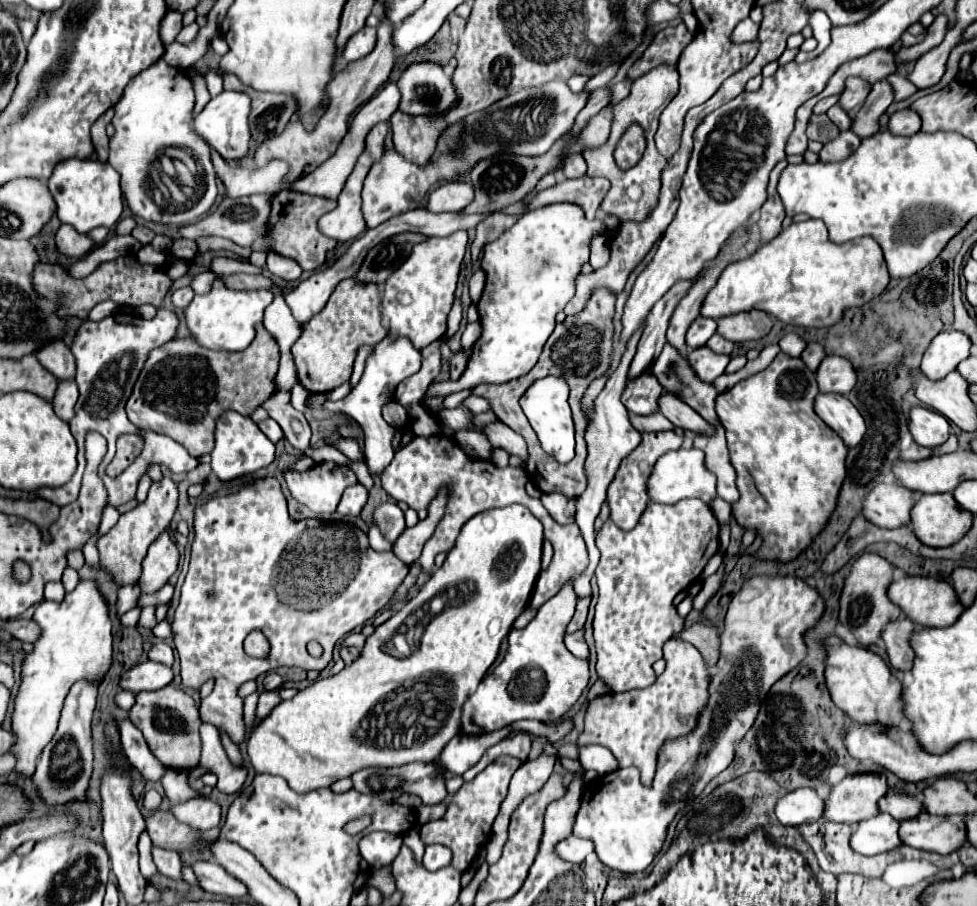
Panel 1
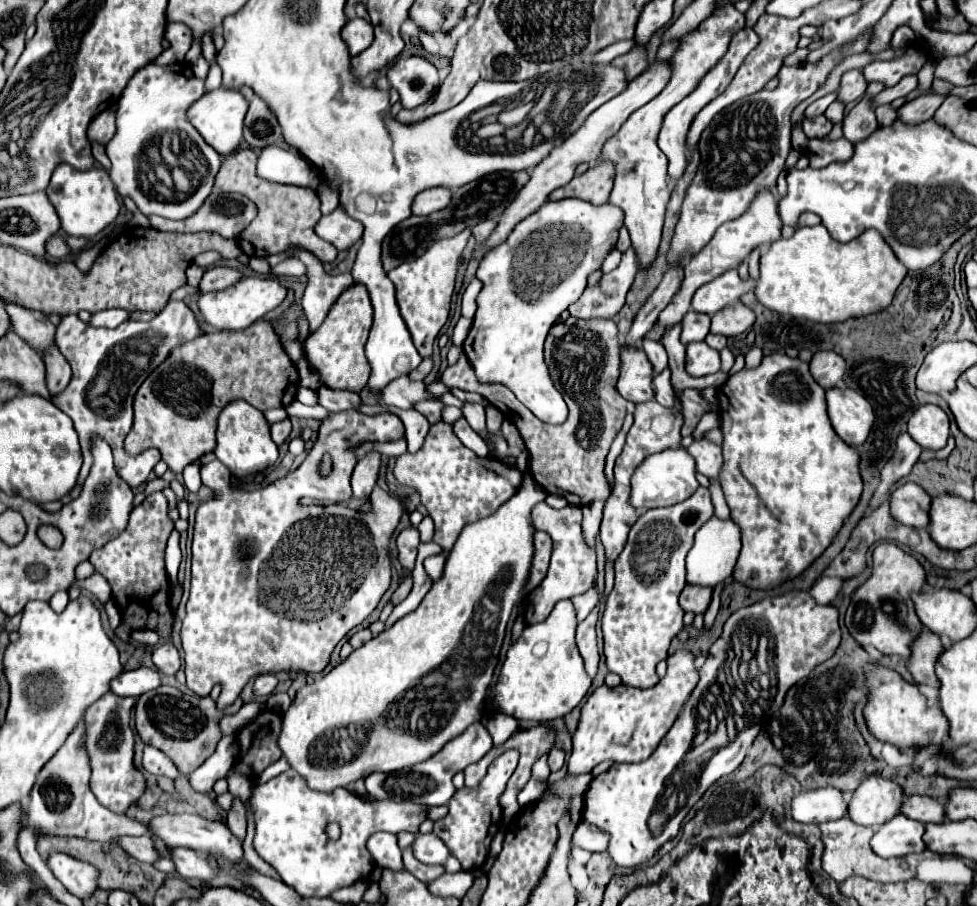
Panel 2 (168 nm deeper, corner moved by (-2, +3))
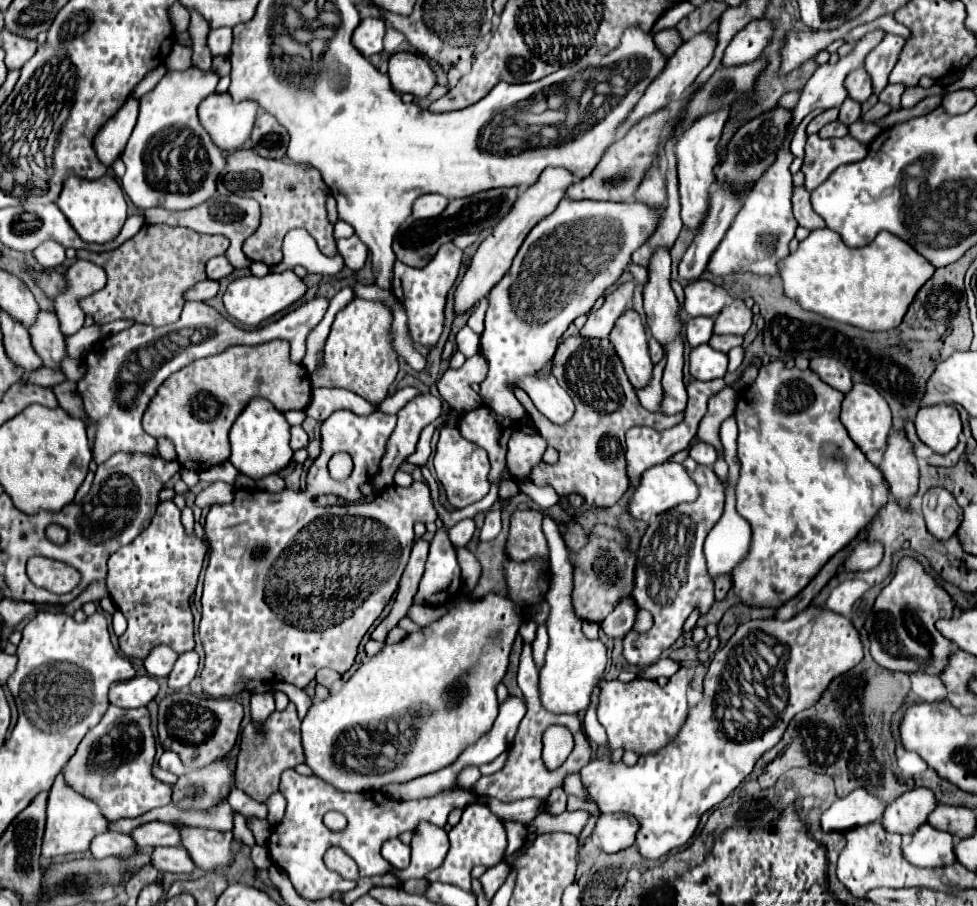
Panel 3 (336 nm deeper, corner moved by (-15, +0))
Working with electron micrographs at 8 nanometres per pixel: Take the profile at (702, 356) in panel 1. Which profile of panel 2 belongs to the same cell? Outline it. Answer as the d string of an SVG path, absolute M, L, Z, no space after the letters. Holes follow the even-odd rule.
M705 341L687 345L687 373L693 377L703 377L709 373L717 373L721 369L719 351L707 347Z

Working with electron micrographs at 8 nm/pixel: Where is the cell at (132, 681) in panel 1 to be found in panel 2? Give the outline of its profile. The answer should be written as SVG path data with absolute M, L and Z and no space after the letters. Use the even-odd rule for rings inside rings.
M139 667L123 671L111 681L111 691L119 697L139 697L161 685L161 673L155 667Z

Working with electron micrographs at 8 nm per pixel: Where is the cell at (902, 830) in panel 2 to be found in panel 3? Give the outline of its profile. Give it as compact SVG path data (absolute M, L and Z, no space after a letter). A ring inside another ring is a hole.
M924 824L912 836L912 842L904 846L904 858L920 868L950 866L952 862L956 862L954 836L948 832L940 832L930 824Z

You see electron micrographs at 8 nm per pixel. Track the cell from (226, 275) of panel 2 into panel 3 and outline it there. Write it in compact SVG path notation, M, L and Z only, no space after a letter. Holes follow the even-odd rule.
M204 280L204 282L198 282L196 286L192 286L192 290L186 290L184 300L206 302L206 300L214 298L216 292L218 292L218 282L216 280Z

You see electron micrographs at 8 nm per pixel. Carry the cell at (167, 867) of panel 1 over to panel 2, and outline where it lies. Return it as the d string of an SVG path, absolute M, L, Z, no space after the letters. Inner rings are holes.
M143 835L143 837L121 837L119 845L133 855L137 861L145 861L145 863L155 863L161 859L159 851L153 845L151 835Z

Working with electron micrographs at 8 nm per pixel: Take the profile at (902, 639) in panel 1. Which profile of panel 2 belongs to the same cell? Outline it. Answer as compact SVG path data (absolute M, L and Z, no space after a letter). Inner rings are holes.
M923 629L923 635L911 643L911 657L909 657L909 673L913 675L915 683L925 683L931 687L939 687L939 681L935 677L935 659L943 651L941 639L931 633L929 629Z

